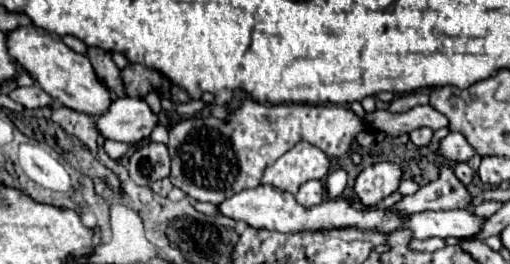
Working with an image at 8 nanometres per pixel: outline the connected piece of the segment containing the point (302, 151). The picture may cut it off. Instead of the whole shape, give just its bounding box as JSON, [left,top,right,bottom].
[261,142,331,194]

